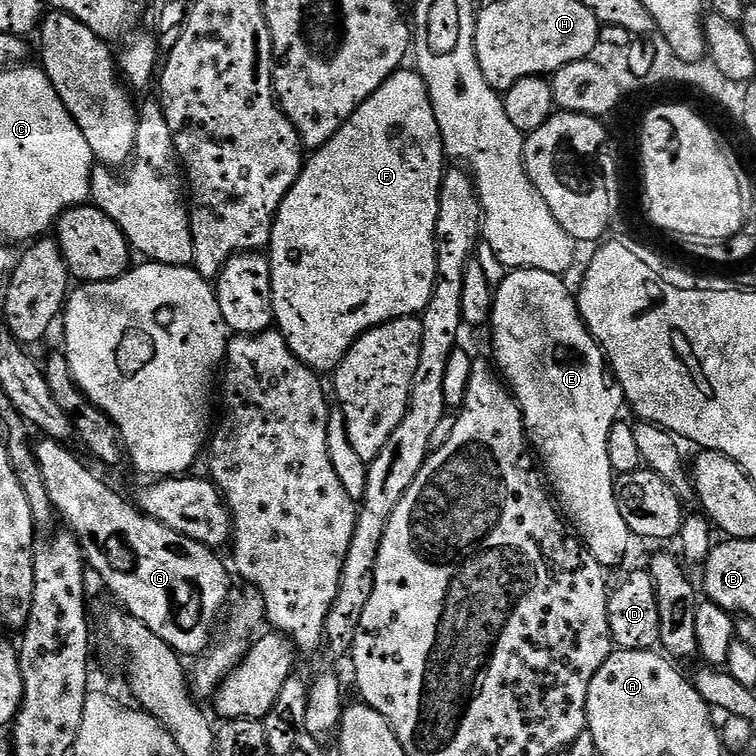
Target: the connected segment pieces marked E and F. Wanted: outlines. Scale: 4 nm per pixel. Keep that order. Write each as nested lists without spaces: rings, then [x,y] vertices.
[[[517,268],[507,273],[505,278],[494,292],[492,301],[492,318],[490,321],[490,329],[492,328],[492,352],[494,364],[497,369],[504,371],[503,379],[506,381],[507,387],[510,389],[516,403],[524,416],[526,435],[529,439],[531,447],[536,450],[544,464],[544,470],[548,478],[547,483],[553,490],[557,505],[560,507],[561,513],[565,519],[571,524],[573,531],[580,537],[585,544],[588,552],[594,554],[595,560],[605,568],[618,565],[626,556],[630,542],[633,543],[634,537],[626,526],[625,518],[622,516],[618,508],[615,477],[616,474],[612,470],[612,463],[609,458],[609,434],[613,426],[619,421],[620,410],[624,408],[625,399],[624,392],[621,391],[620,385],[616,383],[613,373],[610,371],[610,365],[604,355],[604,349],[600,347],[600,343],[590,333],[588,327],[585,326],[583,320],[580,319],[580,309],[578,307],[577,297],[574,292],[568,289],[563,279],[554,274],[550,274],[546,270],[534,270],[533,268]]]
[[[397,70],[324,147],[315,149],[314,154],[307,157],[303,172],[296,179],[295,186],[286,194],[284,203],[276,211],[276,219],[272,221],[270,263],[274,320],[279,331],[284,333],[284,341],[290,346],[292,353],[317,374],[335,373],[363,332],[369,332],[379,324],[400,320],[404,316],[423,313],[431,303],[432,292],[436,289],[436,223],[440,217],[440,190],[444,186],[446,153],[427,82],[420,77],[419,71],[404,71]]]

